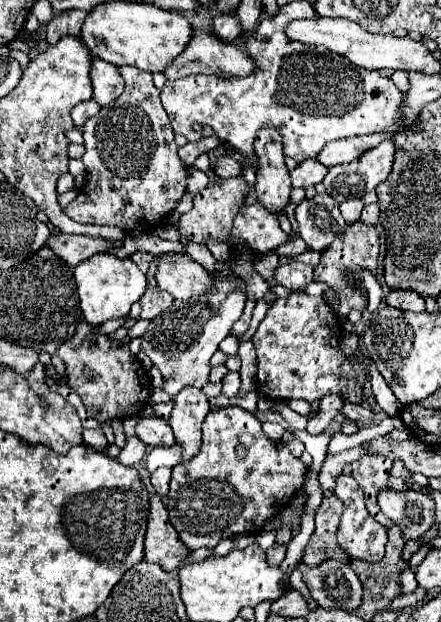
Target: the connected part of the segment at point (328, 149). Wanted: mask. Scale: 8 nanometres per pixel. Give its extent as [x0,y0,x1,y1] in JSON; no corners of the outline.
[317,133,391,167]

